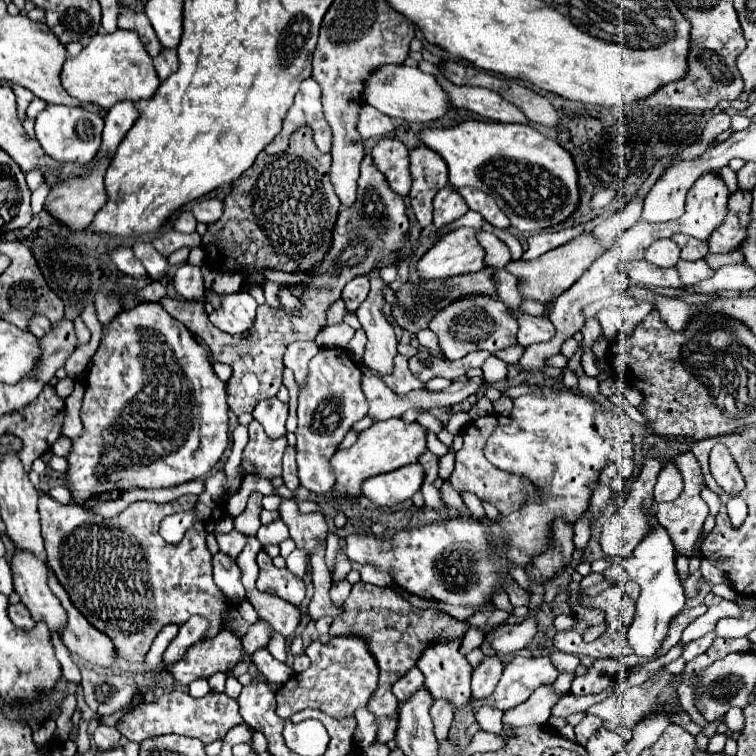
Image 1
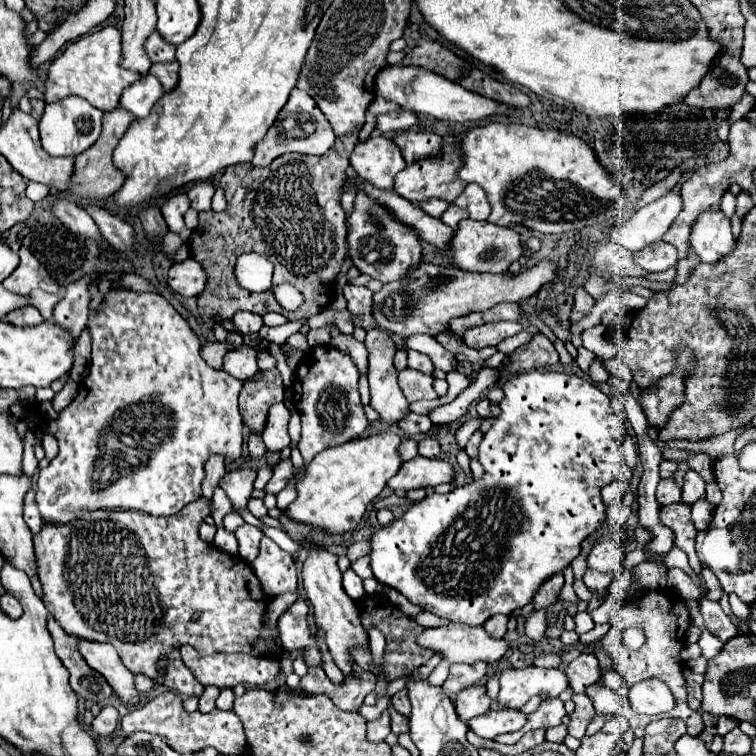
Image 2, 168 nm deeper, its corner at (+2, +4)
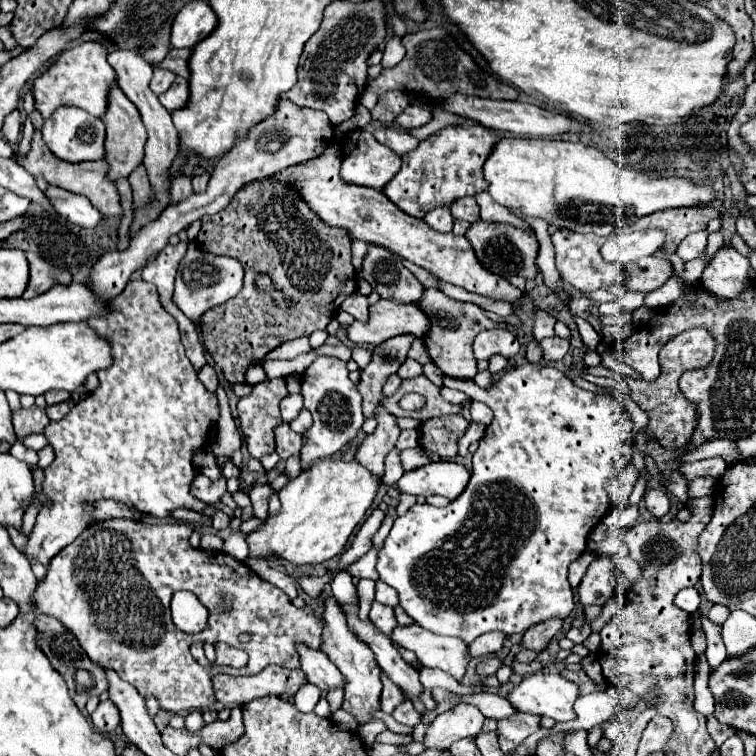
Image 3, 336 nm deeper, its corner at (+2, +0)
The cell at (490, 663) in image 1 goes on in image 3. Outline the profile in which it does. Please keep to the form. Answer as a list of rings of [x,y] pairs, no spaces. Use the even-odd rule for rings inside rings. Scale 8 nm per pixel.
[[[457,703],[453,709],[439,713],[425,733],[427,749],[447,749],[455,741],[475,737],[483,727],[485,715],[469,703]]]

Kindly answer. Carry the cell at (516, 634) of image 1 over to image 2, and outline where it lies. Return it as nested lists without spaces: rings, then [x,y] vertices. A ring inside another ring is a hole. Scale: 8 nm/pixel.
[[[455,623],[437,629],[425,629],[417,637],[417,645],[423,645],[433,653],[441,653],[441,657],[449,663],[485,661],[491,665],[499,661],[509,649],[503,639],[489,637],[483,627]]]

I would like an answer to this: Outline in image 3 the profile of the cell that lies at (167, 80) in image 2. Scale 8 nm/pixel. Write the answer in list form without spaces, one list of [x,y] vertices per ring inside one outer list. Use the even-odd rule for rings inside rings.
[[[175,77],[175,81],[173,81],[173,85],[163,93],[163,95],[159,95],[159,101],[165,105],[165,109],[169,109],[169,111],[175,111],[175,109],[181,109],[185,103],[187,103],[187,99],[189,99],[189,85],[187,85],[187,79],[183,79],[183,77]]]

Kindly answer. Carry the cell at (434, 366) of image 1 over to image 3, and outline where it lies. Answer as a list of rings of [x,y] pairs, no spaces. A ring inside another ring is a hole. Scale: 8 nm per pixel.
[[[405,359],[405,363],[399,367],[397,373],[401,379],[411,379],[411,377],[417,377],[423,373],[423,365],[417,363],[415,359]]]

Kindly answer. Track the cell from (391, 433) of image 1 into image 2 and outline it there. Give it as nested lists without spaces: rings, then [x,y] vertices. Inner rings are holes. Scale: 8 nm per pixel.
[[[395,433],[371,435],[367,439],[347,441],[345,445],[337,445],[321,451],[307,467],[303,479],[297,481],[297,499],[285,509],[287,517],[321,529],[329,535],[347,533],[357,527],[367,505],[383,491],[387,479],[391,479],[399,467],[401,459],[397,447],[401,437]]]

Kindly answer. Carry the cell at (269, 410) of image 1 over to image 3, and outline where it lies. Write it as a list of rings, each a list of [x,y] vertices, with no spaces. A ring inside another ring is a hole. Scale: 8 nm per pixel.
[[[285,421],[275,427],[275,437],[277,437],[277,455],[281,459],[287,459],[287,457],[299,453],[301,445],[303,445],[301,435],[291,431],[289,423],[285,423]]]

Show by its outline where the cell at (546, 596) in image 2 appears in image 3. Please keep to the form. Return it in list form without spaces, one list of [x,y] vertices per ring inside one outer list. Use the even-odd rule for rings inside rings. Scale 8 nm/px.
[[[553,617],[553,619],[541,621],[533,627],[529,627],[529,631],[523,633],[525,649],[545,649],[549,639],[561,629],[561,625],[563,625],[563,621],[559,617]]]

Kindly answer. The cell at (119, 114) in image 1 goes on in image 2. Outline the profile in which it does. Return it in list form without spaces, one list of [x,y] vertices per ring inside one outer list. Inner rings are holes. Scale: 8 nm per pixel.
[[[151,73],[149,75],[143,75],[141,81],[135,81],[131,87],[127,87],[123,91],[123,97],[121,97],[121,107],[131,111],[133,115],[143,115],[147,117],[155,105],[155,101],[163,95],[163,87],[161,83],[157,81],[157,77],[153,77]]]

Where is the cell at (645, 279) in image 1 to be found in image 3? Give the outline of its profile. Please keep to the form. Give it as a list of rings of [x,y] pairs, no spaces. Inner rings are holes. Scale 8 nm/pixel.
[[[559,229],[551,235],[553,247],[555,247],[555,265],[561,277],[571,283],[579,291],[595,291],[601,287],[611,287],[611,285],[621,285],[625,283],[625,269],[619,265],[613,265],[601,257],[601,245],[605,243],[603,237],[599,235],[581,235],[573,231]]]

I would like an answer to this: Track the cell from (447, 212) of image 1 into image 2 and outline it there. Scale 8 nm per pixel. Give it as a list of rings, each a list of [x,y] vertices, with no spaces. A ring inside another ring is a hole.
[[[451,203],[449,205],[449,209],[443,213],[443,217],[441,217],[441,221],[445,223],[445,225],[449,225],[449,227],[453,227],[453,229],[457,229],[457,225],[459,225],[459,221],[461,219],[465,219],[467,217],[467,213],[465,213],[465,209],[461,209],[461,207],[457,207],[455,203]]]

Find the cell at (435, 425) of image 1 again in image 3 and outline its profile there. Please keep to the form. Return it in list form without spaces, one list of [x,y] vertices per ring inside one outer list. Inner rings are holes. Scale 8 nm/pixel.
[[[405,429],[401,435],[399,435],[399,441],[397,441],[397,449],[407,449],[407,447],[417,447],[419,445],[419,433],[415,429]]]

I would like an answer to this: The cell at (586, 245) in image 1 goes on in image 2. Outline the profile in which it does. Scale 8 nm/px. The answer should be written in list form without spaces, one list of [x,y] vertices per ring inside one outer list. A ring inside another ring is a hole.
[[[541,261],[537,267],[527,269],[515,277],[511,275],[489,275],[489,273],[469,273],[461,269],[437,267],[431,263],[421,263],[401,281],[383,285],[379,293],[373,295],[373,317],[375,325],[387,333],[409,337],[415,333],[437,335],[447,331],[447,323],[453,317],[467,315],[473,311],[487,311],[497,303],[509,301],[517,303],[535,295],[545,283],[553,281],[557,275],[557,265],[551,261]]]

